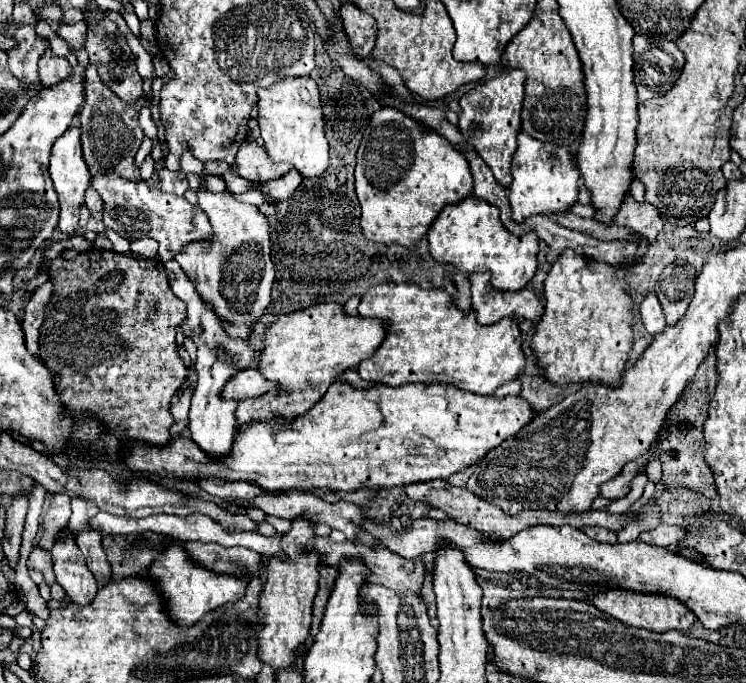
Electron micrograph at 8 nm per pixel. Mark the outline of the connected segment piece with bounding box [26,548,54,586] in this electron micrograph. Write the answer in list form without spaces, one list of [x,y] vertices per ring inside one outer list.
[[[34,548],[32,554],[30,554],[30,558],[28,558],[28,562],[26,562],[26,566],[28,566],[30,570],[38,570],[38,572],[42,572],[48,586],[54,584],[54,570],[52,570],[50,552],[40,550],[40,548]]]

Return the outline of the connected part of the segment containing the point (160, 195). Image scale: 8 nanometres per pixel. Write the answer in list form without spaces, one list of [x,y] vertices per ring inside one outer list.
[[[96,174],[92,178],[92,188],[100,194],[100,198],[104,202],[104,210],[102,210],[104,226],[112,228],[126,240],[136,240],[136,238],[144,238],[144,236],[154,238],[160,244],[158,258],[162,262],[172,260],[174,256],[178,256],[184,250],[184,246],[188,246],[192,242],[208,244],[214,240],[212,226],[202,208],[192,206],[186,198],[166,194],[166,192],[146,184],[144,180],[132,182],[132,180],[124,180],[118,174]]]

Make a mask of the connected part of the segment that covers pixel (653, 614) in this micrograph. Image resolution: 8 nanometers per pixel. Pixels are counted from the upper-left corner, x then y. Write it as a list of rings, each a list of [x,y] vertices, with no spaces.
[[[602,590],[596,592],[592,598],[594,606],[610,616],[614,616],[616,620],[634,626],[634,628],[644,628],[644,630],[652,630],[652,632],[668,632],[668,630],[692,630],[692,626],[696,624],[694,614],[682,606],[682,602],[676,602],[674,598],[664,598],[664,596],[656,596],[656,594],[640,594],[640,592],[630,592],[630,590]]]

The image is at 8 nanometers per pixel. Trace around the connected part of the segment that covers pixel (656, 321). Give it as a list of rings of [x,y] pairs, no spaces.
[[[648,294],[642,304],[640,304],[640,318],[642,318],[642,324],[646,328],[648,334],[656,336],[658,332],[662,332],[666,328],[666,320],[664,320],[664,312],[662,312],[662,306],[656,298],[656,294]]]

